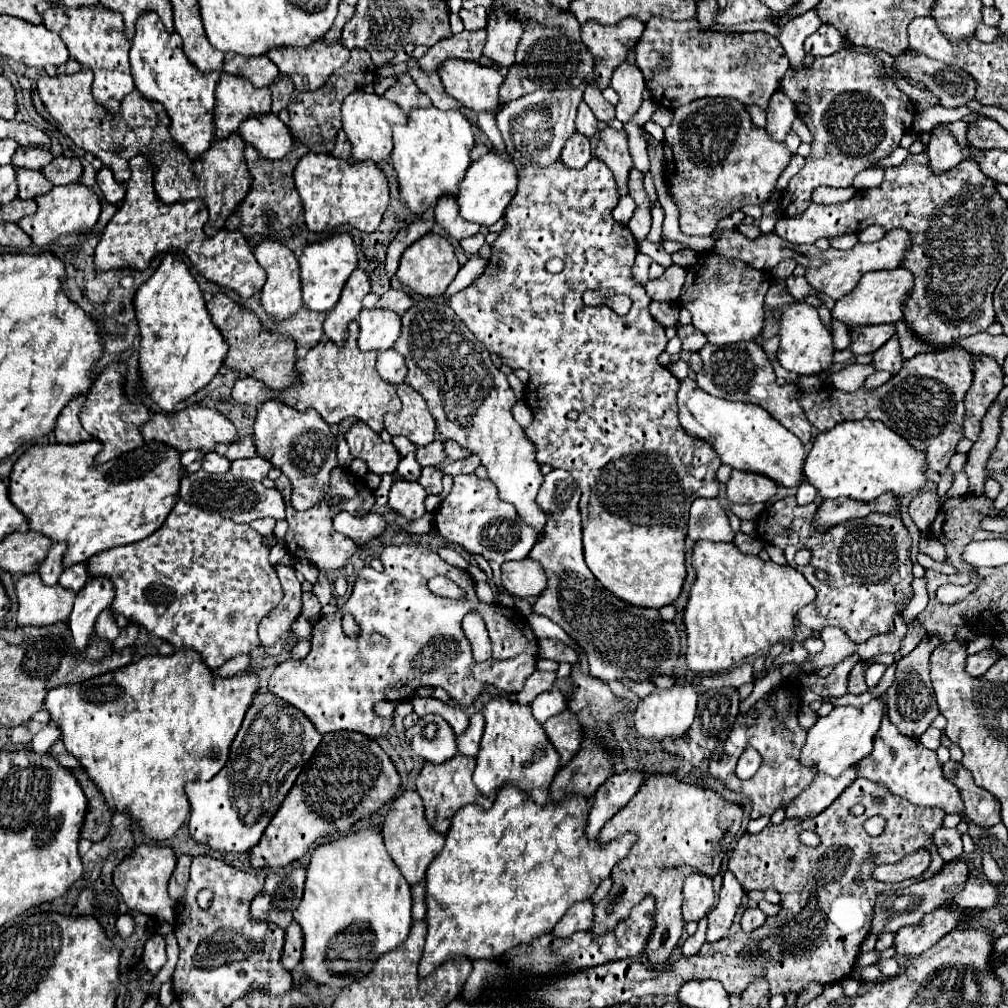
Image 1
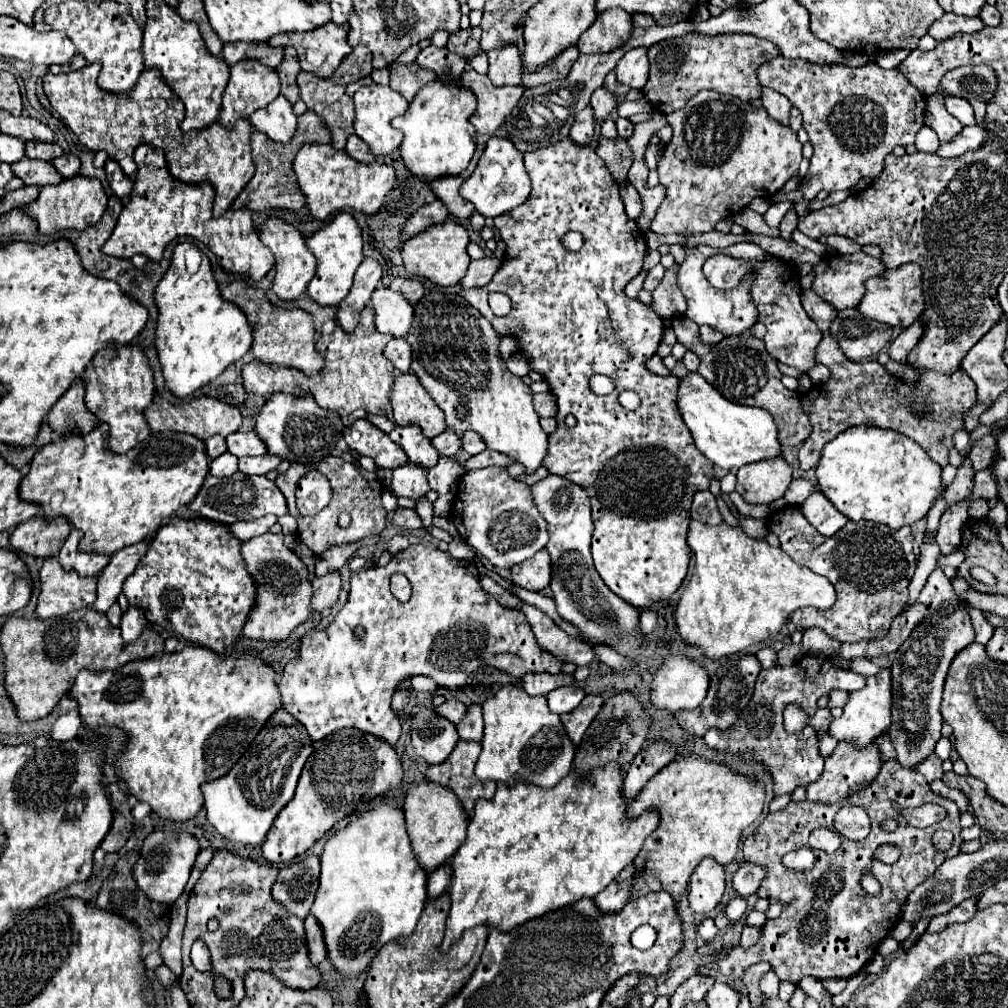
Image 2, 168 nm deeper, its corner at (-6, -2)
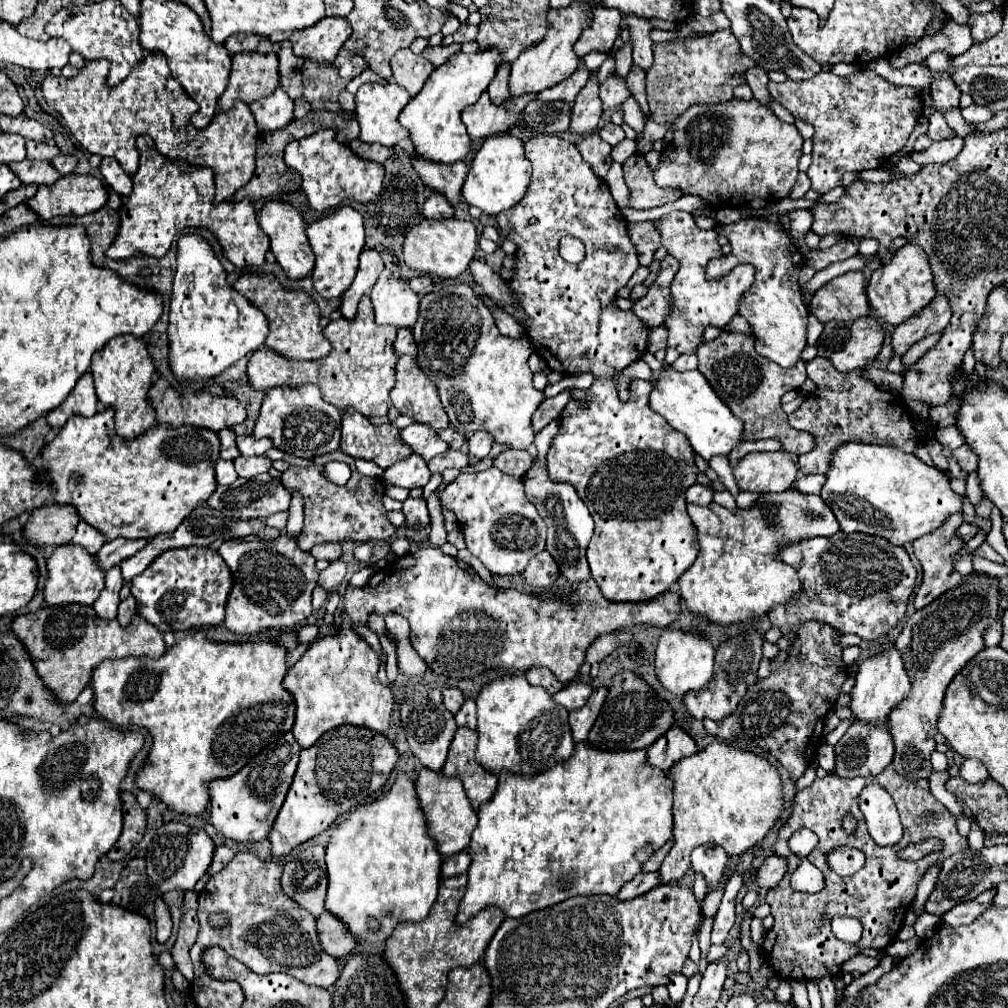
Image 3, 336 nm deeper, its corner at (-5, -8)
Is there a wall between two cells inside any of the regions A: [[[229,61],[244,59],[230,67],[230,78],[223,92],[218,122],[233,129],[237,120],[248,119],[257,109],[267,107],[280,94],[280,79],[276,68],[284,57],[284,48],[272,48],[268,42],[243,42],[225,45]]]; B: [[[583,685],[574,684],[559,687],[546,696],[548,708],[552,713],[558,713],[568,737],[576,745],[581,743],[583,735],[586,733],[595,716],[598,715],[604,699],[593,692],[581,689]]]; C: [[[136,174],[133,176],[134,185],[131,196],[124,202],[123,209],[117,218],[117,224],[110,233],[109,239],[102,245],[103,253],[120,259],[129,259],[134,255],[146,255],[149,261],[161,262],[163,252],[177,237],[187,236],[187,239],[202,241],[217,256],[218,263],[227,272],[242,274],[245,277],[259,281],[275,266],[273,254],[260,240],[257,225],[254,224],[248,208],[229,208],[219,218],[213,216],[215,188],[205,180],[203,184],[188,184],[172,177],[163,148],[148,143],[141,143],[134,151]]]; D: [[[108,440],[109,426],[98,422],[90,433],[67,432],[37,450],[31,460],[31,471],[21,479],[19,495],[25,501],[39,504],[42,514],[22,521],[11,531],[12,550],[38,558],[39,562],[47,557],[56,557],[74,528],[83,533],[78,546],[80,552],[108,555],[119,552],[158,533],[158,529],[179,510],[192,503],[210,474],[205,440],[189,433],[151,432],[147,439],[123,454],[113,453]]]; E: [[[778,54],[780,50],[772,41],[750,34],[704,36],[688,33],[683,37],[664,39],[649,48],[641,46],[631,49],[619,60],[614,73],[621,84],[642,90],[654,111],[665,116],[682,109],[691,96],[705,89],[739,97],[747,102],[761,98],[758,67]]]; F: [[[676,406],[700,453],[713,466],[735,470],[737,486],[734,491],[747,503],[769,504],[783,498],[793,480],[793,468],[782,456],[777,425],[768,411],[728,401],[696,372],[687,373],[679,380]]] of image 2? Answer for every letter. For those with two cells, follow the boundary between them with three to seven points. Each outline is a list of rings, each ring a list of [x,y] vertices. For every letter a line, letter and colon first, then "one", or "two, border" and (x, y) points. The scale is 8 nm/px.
A: two, border (244, 60), (258, 59), (269, 67), (275, 68)
B: two, border (587, 691), (575, 708), (564, 712), (561, 716)
C: one
D: two, border (41, 514), (47, 519), (59, 515), (64, 516), (72, 527)
E: two, border (648, 48), (649, 70), (642, 90)
F: two, border (781, 456), (757, 460), (734, 469)

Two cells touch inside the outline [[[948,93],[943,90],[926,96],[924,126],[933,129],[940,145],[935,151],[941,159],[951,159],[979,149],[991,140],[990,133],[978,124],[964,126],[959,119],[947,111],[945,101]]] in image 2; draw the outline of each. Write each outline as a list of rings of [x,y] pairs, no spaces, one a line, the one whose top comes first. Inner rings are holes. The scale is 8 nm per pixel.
[[[943,90],[937,91],[934,95],[926,96],[926,106],[924,111],[924,126],[933,129],[940,142],[946,144],[951,141],[963,126],[959,119],[947,111],[945,101],[948,93]]]
[[[978,124],[963,126],[961,132],[951,141],[946,141],[946,144],[940,142],[935,155],[938,155],[941,159],[959,157],[959,155],[979,149],[988,140],[991,140],[990,133],[987,133],[987,130]]]

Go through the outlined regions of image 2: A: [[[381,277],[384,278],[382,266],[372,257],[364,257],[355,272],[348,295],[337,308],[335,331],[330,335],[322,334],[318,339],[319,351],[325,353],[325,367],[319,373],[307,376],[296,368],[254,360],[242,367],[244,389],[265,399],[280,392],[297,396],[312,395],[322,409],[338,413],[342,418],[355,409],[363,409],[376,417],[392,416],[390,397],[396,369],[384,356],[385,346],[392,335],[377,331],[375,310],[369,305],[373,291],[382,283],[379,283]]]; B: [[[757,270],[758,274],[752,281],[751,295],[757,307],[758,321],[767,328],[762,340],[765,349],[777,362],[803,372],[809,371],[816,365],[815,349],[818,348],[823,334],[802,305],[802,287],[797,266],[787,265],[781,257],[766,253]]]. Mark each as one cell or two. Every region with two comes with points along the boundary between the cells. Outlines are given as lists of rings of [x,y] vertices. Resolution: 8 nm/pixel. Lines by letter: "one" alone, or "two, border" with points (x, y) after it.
A: two, border (368, 305), (359, 313), (357, 323), (351, 332), (347, 332), (337, 324)
B: one

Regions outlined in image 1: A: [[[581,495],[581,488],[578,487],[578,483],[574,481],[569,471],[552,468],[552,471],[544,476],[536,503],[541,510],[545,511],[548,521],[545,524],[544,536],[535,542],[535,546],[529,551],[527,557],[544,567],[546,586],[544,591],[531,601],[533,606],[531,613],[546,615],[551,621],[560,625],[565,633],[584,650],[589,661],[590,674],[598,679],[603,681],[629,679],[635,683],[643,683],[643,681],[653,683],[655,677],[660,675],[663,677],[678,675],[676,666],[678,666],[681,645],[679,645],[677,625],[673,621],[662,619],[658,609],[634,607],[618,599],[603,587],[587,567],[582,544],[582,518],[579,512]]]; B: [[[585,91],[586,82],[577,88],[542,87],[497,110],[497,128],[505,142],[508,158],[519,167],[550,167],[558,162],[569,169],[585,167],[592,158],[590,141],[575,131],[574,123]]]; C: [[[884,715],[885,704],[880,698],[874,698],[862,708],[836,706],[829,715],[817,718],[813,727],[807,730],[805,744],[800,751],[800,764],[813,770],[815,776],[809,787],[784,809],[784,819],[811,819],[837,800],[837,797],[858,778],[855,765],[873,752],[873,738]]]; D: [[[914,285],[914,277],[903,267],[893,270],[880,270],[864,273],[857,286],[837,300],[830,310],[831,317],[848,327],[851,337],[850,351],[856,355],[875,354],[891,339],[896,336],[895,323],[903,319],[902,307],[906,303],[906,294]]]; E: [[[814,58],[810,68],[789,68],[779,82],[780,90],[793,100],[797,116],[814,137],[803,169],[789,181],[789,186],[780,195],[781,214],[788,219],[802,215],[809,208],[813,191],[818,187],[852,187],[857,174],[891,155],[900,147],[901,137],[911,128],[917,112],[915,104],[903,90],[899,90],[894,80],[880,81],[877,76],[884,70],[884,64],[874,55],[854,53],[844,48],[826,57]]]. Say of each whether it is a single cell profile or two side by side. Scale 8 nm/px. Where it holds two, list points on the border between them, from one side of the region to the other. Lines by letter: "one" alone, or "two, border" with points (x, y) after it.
A: one
B: two, border (576, 132), (562, 147), (560, 152), (560, 159), (562, 161)
C: two, border (854, 766), (846, 768), (833, 777), (823, 773), (815, 775)
D: two, border (894, 324), (865, 324), (848, 328)
E: one

